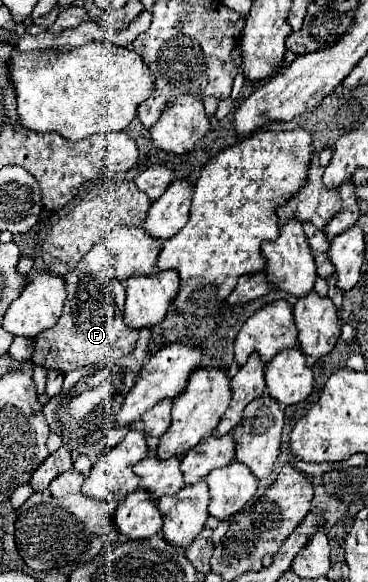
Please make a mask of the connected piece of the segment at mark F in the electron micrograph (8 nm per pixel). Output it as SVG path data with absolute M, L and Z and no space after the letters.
M96 240L92 250L76 264L76 268L64 278L66 280L66 302L64 312L56 326L40 332L36 336L36 350L32 356L34 364L70 372L96 360L116 360L128 354L138 332L124 322L124 298L126 290L114 276L112 256L106 248L106 240Z

